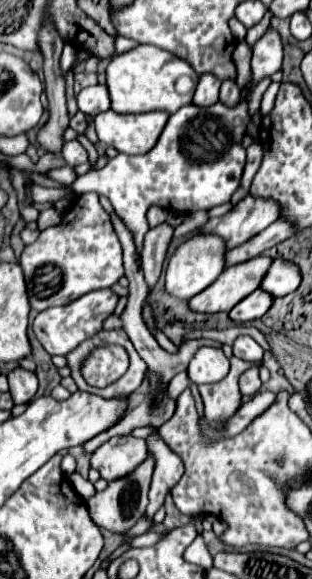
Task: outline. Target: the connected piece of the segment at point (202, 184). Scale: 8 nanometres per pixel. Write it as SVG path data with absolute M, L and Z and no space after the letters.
M267 31L253 47L251 59L251 81L241 89L241 99L237 105L229 107L221 101L209 107L199 107L195 103L181 107L173 113L157 141L157 145L145 155L115 155L101 169L91 169L77 177L67 188L46 188L39 184L31 186L35 203L53 203L68 193L95 191L105 195L115 213L125 225L129 225L140 255L145 234L149 230L146 219L147 209L159 205L173 213L191 215L195 211L207 211L211 207L223 205L237 191L243 167L245 167L245 147L241 145L249 123L249 91L261 79L277 73L283 61L283 45L277 31Z

